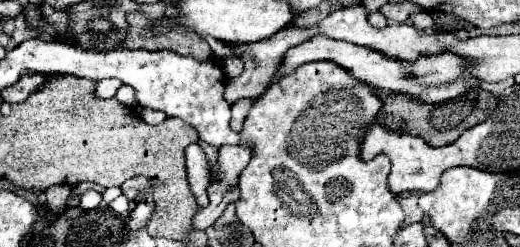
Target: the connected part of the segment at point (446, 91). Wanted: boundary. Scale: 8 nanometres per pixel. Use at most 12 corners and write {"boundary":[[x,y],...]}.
{"boundary":[[316,36],[286,52],[278,74],[330,60],[360,82],[438,104],[478,88],[474,78],[422,86],[400,62]]}

